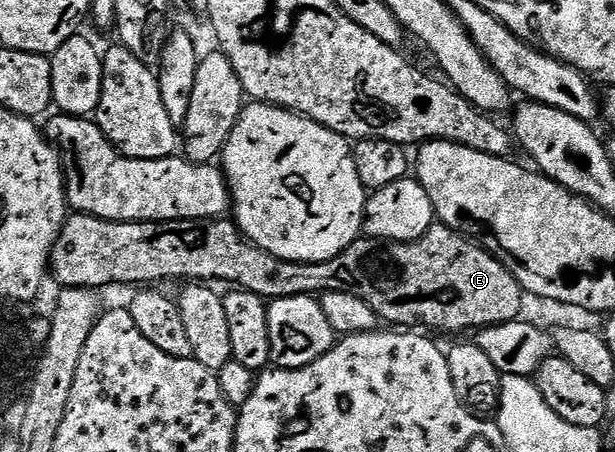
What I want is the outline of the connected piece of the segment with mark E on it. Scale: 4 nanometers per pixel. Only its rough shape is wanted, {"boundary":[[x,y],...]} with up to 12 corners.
{"boundary":[[70,214],[62,288],[227,280],[364,298],[406,330],[519,319],[524,293],[447,224],[288,262],[230,218]]}

